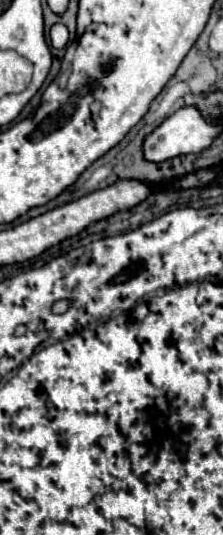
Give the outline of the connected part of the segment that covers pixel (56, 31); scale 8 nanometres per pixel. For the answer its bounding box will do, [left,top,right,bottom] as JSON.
[49,23,69,49]

